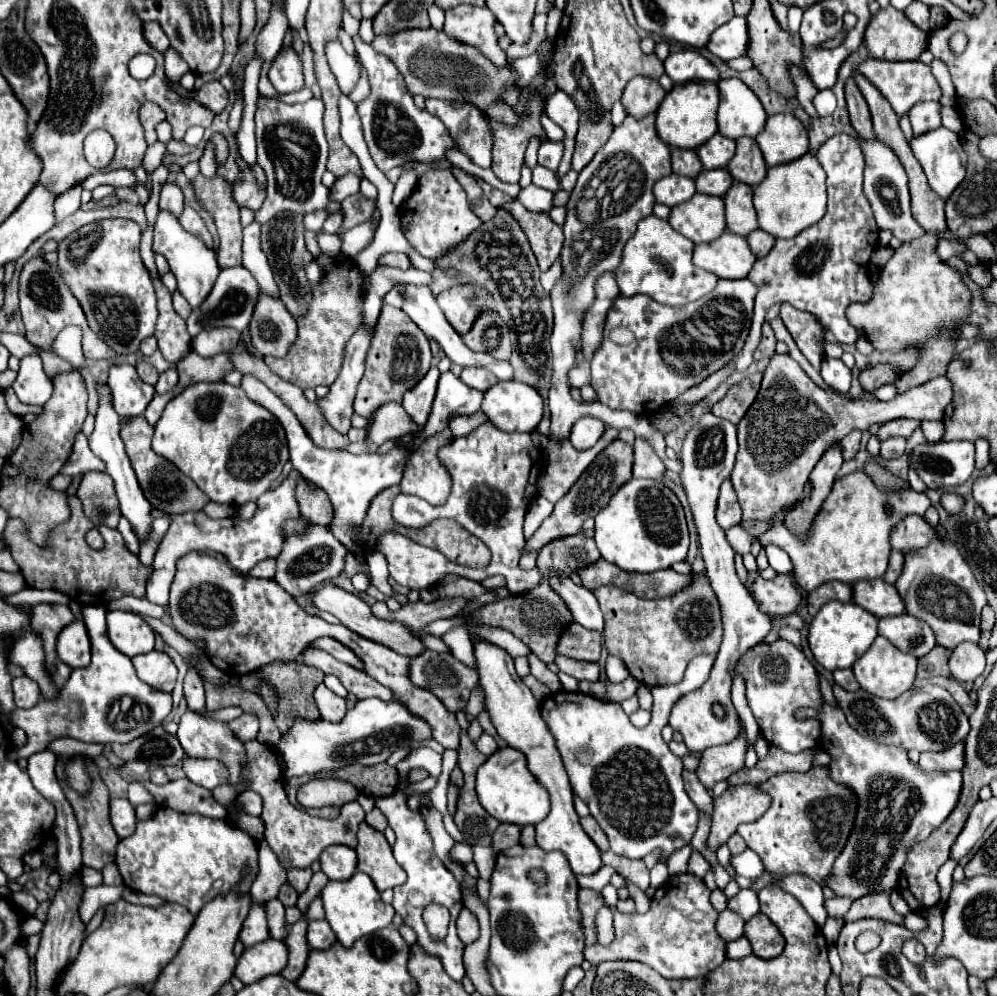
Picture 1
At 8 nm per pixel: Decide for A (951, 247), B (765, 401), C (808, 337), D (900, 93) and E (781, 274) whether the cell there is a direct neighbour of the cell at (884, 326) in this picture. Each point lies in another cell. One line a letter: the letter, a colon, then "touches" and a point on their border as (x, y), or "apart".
A: touches (936, 252)
B: touches (922, 384)
C: apart
D: touches (879, 91)
E: touches (856, 302)

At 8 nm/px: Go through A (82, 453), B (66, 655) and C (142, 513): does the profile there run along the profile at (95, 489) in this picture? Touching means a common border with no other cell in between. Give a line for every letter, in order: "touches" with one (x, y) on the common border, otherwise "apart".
A: touches (91, 471)
B: apart
C: touches (115, 491)

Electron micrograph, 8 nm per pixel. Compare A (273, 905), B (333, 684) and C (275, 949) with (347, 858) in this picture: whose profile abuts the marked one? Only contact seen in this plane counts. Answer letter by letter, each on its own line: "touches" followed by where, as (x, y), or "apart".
A: apart
B: apart
C: apart

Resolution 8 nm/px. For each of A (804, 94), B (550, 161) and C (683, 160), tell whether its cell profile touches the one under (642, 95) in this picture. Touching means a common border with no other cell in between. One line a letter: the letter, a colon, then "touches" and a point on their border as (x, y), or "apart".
A: apart
B: apart
C: apart

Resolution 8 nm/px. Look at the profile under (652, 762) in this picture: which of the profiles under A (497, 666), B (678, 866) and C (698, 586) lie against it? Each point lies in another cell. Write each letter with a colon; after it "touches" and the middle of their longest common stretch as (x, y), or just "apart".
A: touches (557, 748)
B: touches (677, 849)
C: touches (685, 669)

